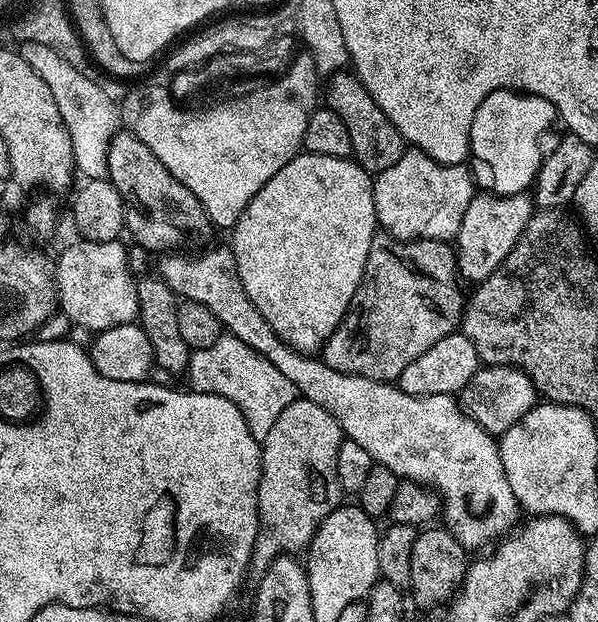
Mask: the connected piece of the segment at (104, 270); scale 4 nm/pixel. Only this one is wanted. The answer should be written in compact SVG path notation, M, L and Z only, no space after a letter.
M79 238L76 241L53 264L58 311L66 315L76 329L88 328L91 334L132 323L139 315L139 303L136 277L127 265L128 245L119 240L93 242Z

